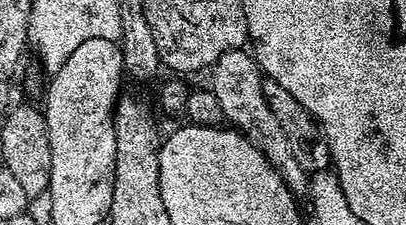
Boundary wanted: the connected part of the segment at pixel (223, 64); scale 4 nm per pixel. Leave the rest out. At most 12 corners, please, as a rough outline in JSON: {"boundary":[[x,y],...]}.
{"boundary":[[255,57],[210,67],[225,123],[247,136],[294,192],[309,171],[270,112]]}

